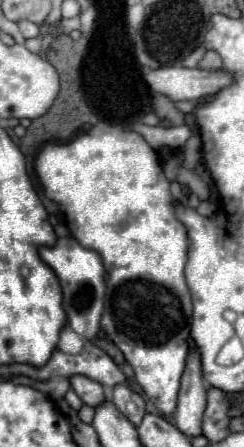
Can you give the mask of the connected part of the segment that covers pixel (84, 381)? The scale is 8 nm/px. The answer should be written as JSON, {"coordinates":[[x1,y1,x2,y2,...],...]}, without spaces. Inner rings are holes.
{"coordinates":[[72,376,70,378,72,382,72,390,82,398,84,404,96,408,96,404,104,404,106,400,106,392,104,392,104,386,86,378,86,376]]}

